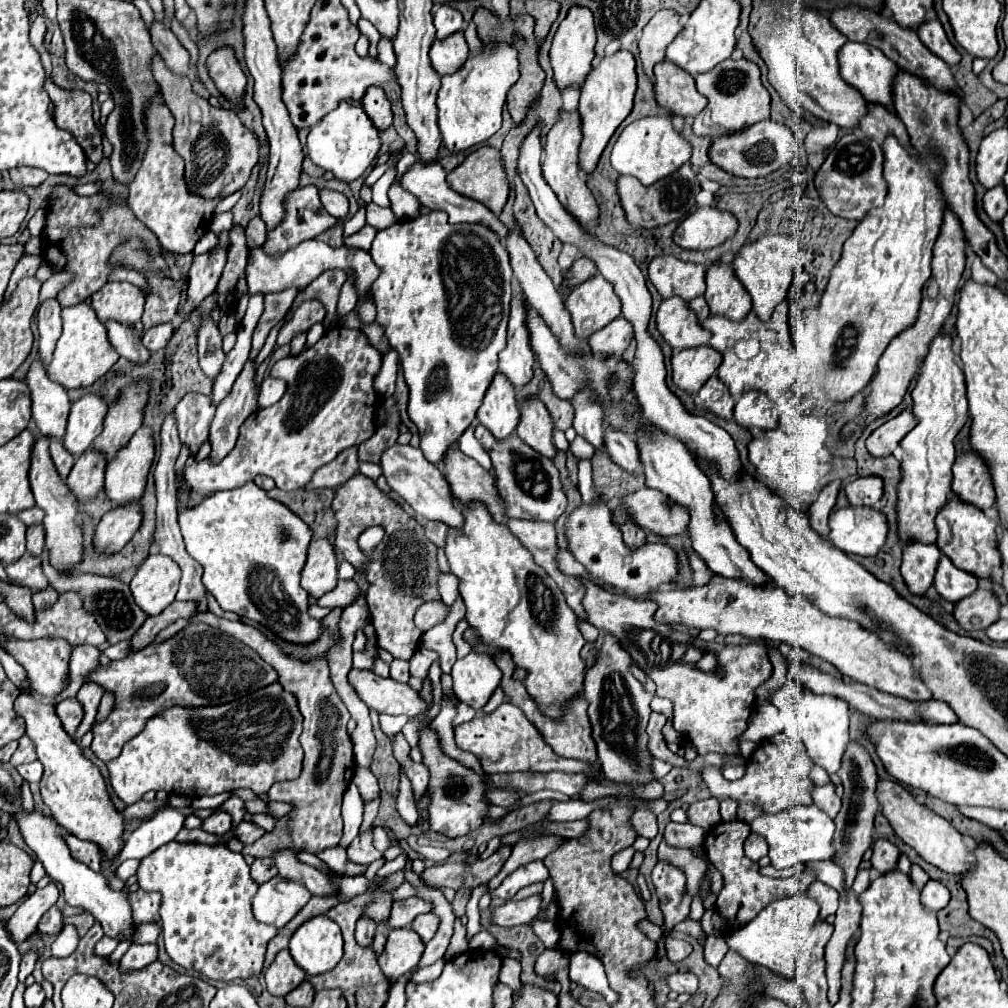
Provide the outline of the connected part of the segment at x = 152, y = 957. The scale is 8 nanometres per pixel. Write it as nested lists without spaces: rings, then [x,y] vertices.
[[[133,943],[129,947],[129,951],[121,957],[121,967],[123,969],[143,969],[153,961],[157,961],[157,945],[155,943],[145,943],[145,945]]]

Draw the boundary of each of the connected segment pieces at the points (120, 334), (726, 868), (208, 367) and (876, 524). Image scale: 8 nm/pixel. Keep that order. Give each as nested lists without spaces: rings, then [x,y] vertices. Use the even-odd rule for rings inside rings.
[[[107,321],[107,331],[109,331],[109,343],[115,347],[115,351],[121,357],[137,365],[143,365],[149,361],[151,351],[147,351],[147,347],[141,343],[141,335],[135,331],[133,325]]]
[[[721,821],[719,825],[715,825],[707,837],[705,837],[705,853],[709,857],[709,861],[717,867],[717,871],[723,875],[723,889],[717,897],[715,909],[727,919],[727,925],[731,929],[739,929],[741,925],[749,923],[765,905],[769,905],[775,899],[783,899],[795,893],[805,893],[807,885],[811,885],[815,881],[811,871],[801,871],[789,879],[771,879],[771,877],[763,877],[759,873],[759,865],[751,859],[747,859],[743,854],[743,844],[751,833],[749,825],[743,821]]]
[[[207,315],[199,329],[199,365],[207,377],[215,379],[215,373],[223,369],[223,357],[227,357],[227,353],[221,347],[221,333]]]
[[[843,507],[829,517],[831,543],[853,555],[871,557],[887,541],[889,523],[887,517],[873,507]]]

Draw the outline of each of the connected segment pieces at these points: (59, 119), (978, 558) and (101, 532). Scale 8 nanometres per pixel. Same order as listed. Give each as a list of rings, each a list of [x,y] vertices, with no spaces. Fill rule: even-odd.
[[[45,81],[45,91],[49,93],[49,99],[55,103],[55,115],[53,121],[59,129],[69,131],[77,143],[83,147],[87,159],[93,163],[99,163],[103,157],[101,147],[101,131],[95,127],[93,111],[91,111],[91,95],[85,91],[67,91],[53,81]]]
[[[955,493],[947,499],[945,507],[937,515],[937,531],[937,545],[953,561],[955,567],[965,569],[977,577],[991,577],[991,569],[1001,565],[997,551],[997,523],[987,519],[979,507],[959,501]]]
[[[141,505],[115,507],[103,515],[93,533],[95,555],[113,555],[121,551],[141,525]]]

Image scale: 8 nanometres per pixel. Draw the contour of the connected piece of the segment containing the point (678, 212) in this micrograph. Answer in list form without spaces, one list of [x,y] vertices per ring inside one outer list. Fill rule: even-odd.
[[[685,163],[675,173],[671,173],[663,181],[649,185],[649,187],[641,185],[635,177],[621,175],[617,179],[617,193],[621,199],[621,207],[625,211],[625,217],[631,225],[641,227],[641,229],[655,229],[671,221],[679,221],[689,213],[689,209],[695,205],[695,195],[699,193],[699,181],[695,173],[691,171],[691,165]]]

